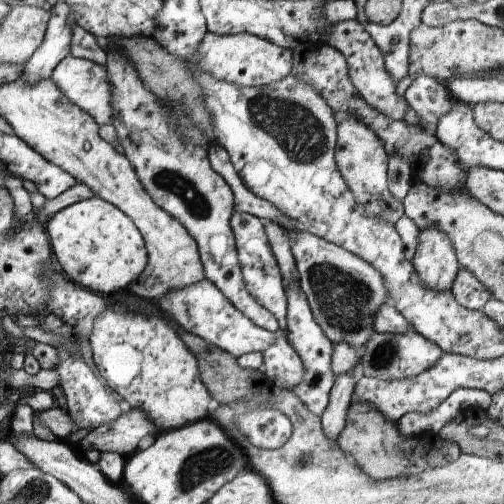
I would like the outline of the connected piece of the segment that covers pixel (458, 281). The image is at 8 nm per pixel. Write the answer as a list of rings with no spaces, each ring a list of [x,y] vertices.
[[[465,268],[457,272],[451,291],[462,306],[474,310],[483,310],[485,304],[493,298],[490,290]]]

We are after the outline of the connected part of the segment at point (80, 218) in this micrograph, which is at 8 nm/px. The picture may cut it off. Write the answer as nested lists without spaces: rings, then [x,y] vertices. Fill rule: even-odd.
[[[94,196],[67,206],[47,220],[54,254],[63,274],[95,293],[116,296],[127,292],[148,262],[145,240],[132,219],[113,203]]]

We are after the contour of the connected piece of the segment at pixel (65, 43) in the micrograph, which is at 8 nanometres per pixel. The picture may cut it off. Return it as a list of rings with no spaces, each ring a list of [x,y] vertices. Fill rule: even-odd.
[[[57,1],[56,6],[49,12],[48,32],[45,33],[45,40],[29,58],[21,75],[30,84],[45,78],[52,78],[54,69],[70,55],[72,28],[76,23],[73,10],[68,3]]]

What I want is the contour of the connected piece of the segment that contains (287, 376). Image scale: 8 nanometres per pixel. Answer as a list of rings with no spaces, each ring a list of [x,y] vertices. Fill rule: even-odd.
[[[279,328],[276,333],[275,343],[262,353],[265,381],[283,389],[293,389],[303,381],[305,370],[284,330]]]

